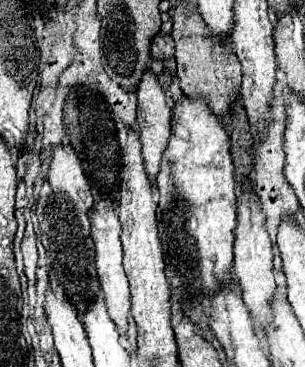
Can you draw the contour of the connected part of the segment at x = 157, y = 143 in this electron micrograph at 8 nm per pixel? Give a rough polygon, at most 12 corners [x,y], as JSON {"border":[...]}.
{"border":[[152,71],[138,83],[138,129],[150,181],[170,137],[170,107]]}

